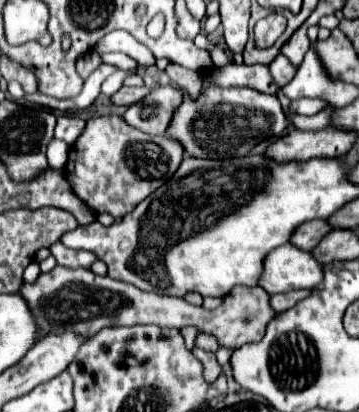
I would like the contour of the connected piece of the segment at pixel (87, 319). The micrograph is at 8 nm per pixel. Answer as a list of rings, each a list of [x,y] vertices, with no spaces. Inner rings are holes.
[[[56,266],[52,272],[40,274],[36,282],[22,284],[18,294],[26,300],[36,324],[40,324],[40,338],[44,338],[46,334],[56,334],[56,332],[80,332],[80,336],[94,336],[96,332],[100,332],[106,326],[134,326],[134,324],[156,324],[156,326],[164,326],[164,328],[194,326],[200,332],[212,334],[218,340],[220,346],[236,350],[236,348],[240,348],[240,346],[244,346],[248,342],[262,340],[266,324],[276,314],[272,310],[270,302],[268,302],[270,296],[260,286],[238,286],[238,288],[232,288],[232,292],[228,292],[228,296],[224,296],[222,304],[216,310],[204,310],[204,308],[188,304],[184,298],[144,292],[144,290],[134,288],[132,284],[112,280],[110,276],[96,276],[88,268],[72,270],[72,268]]]

